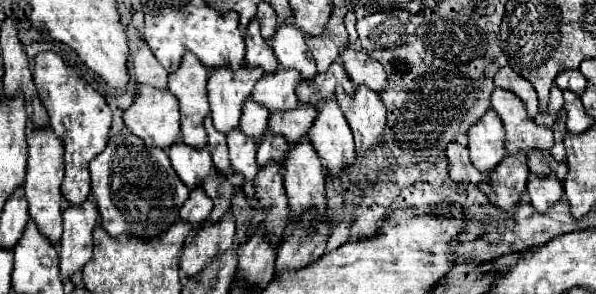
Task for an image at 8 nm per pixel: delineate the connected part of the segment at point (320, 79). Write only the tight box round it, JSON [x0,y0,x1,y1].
[296,61,352,107]

